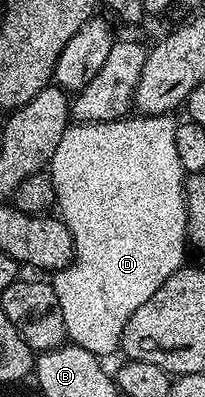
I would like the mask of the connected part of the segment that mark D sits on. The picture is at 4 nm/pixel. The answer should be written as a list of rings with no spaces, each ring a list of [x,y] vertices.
[[[153,114],[151,116],[125,117],[118,122],[76,122],[69,124],[66,132],[59,142],[58,148],[54,148],[54,156],[50,163],[50,177],[52,187],[56,193],[55,205],[60,206],[59,217],[67,224],[72,233],[72,239],[76,245],[76,257],[69,266],[55,271],[50,281],[54,288],[54,296],[58,296],[58,305],[62,307],[62,320],[66,320],[67,341],[74,346],[86,348],[86,352],[97,356],[117,353],[120,350],[120,337],[126,328],[126,320],[174,276],[185,265],[184,250],[189,249],[188,245],[188,205],[184,199],[184,184],[186,175],[182,164],[178,160],[178,148],[174,145],[174,132],[178,122],[175,117],[167,114]]]

